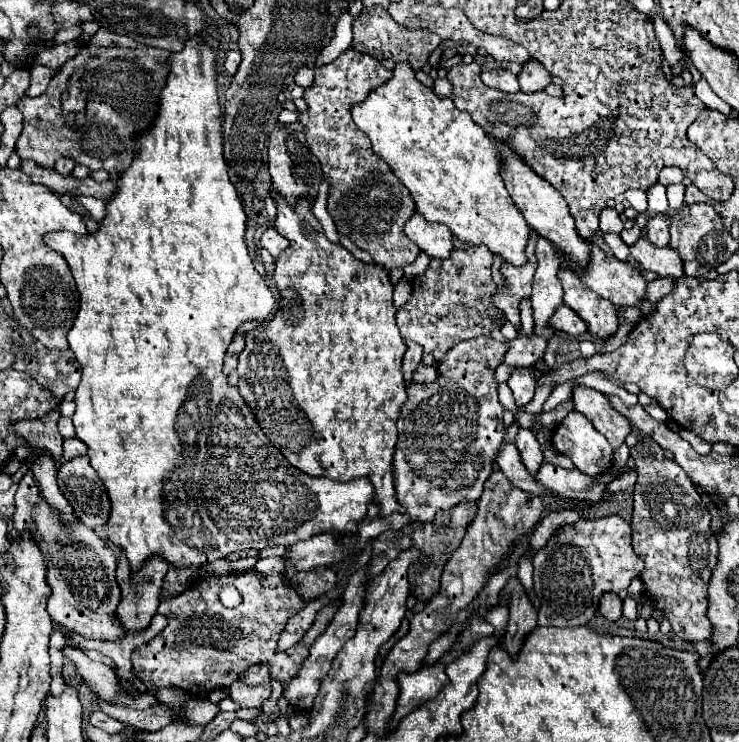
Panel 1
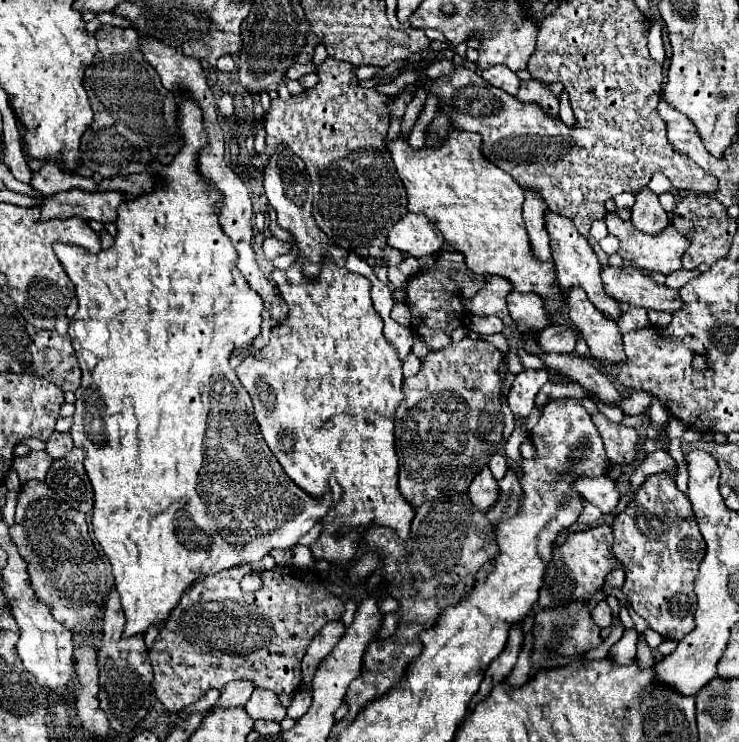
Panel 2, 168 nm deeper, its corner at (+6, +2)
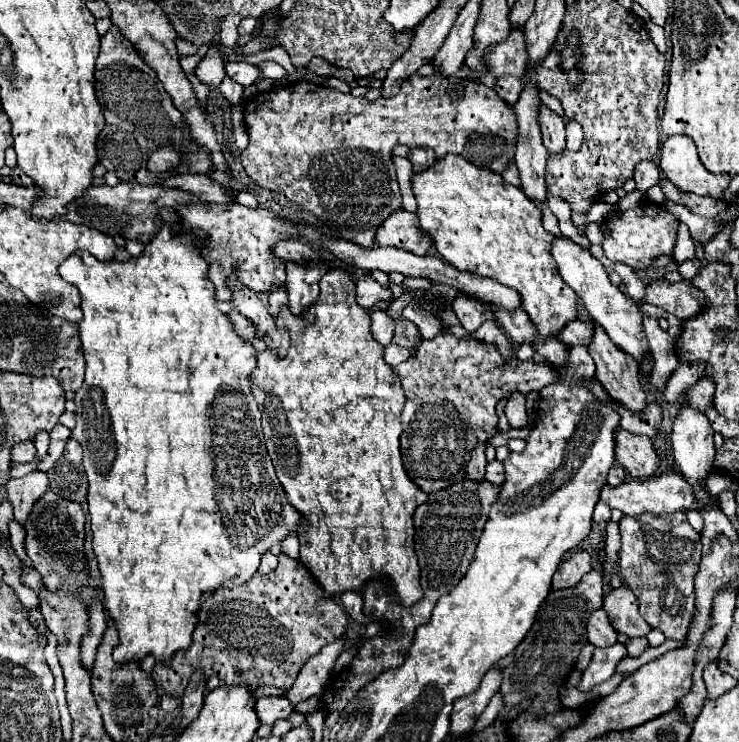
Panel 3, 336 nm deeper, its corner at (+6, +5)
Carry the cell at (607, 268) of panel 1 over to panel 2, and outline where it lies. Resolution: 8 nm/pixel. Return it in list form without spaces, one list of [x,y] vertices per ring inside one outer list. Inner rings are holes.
[[[605,266],[601,278],[605,290],[619,302],[663,312],[677,312],[683,306],[679,290],[657,284],[649,274],[643,274],[643,270],[639,268]]]

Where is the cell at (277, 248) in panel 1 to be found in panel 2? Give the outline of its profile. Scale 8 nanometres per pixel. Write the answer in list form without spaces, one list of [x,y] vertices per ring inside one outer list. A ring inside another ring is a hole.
[[[265,238],[263,242],[263,252],[269,260],[277,258],[277,256],[283,256],[283,254],[289,254],[291,252],[291,246],[289,242],[285,240],[277,240],[277,238]]]

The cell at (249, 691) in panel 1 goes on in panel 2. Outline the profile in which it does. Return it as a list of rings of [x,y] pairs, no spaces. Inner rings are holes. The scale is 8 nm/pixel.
[[[255,690],[249,698],[249,702],[245,704],[247,714],[253,720],[273,720],[273,722],[281,722],[287,716],[287,710],[281,706],[279,696],[273,694],[271,690]]]

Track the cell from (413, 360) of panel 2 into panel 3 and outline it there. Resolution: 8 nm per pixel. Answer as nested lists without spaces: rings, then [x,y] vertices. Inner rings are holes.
[[[391,343],[391,345],[385,347],[385,361],[387,361],[391,367],[397,367],[399,363],[407,361],[409,357],[411,357],[411,351],[405,349],[405,347],[399,347],[399,345],[395,345],[395,343]]]

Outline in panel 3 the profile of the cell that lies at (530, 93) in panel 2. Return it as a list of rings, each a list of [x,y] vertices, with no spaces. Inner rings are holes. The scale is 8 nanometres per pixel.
[[[543,103],[539,105],[537,119],[541,125],[545,149],[549,153],[557,153],[559,149],[565,149],[565,123],[563,123],[563,119]]]

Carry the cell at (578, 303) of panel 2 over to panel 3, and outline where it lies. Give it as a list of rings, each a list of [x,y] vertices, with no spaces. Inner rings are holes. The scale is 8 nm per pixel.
[[[595,323],[595,329],[593,329],[593,339],[589,343],[589,355],[593,357],[595,365],[597,365],[597,381],[605,387],[605,391],[617,399],[621,405],[625,405],[627,409],[631,411],[643,411],[645,405],[647,405],[647,397],[645,397],[645,391],[643,391],[643,383],[641,383],[641,377],[639,377],[639,363],[629,355],[625,353],[623,349],[619,349],[617,345],[613,345],[613,341],[609,339],[609,335],[605,333],[605,329]]]

